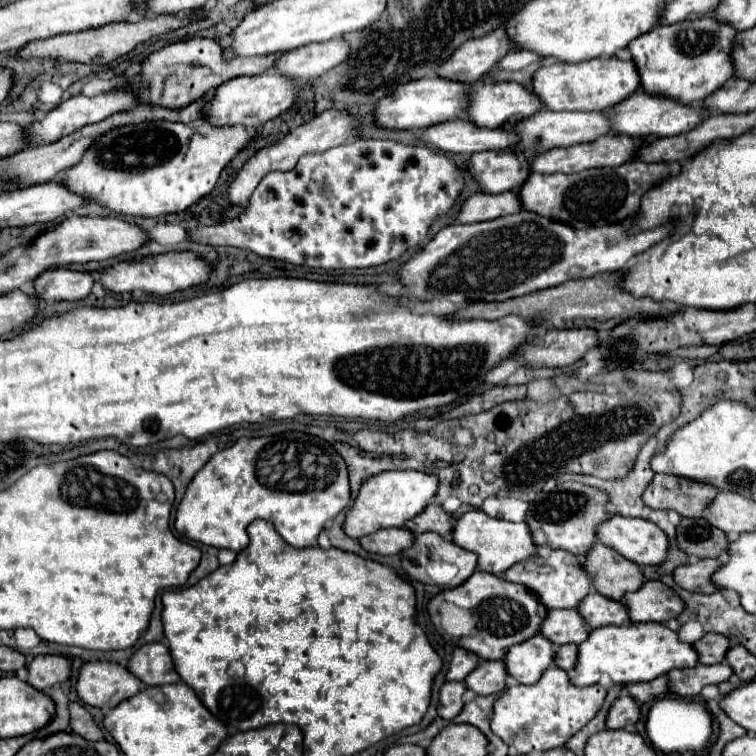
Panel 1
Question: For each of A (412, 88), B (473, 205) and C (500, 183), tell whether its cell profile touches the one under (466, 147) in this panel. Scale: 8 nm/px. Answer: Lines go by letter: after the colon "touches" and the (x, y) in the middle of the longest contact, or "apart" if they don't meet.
A: touches (441, 122)
B: apart
C: touches (488, 150)

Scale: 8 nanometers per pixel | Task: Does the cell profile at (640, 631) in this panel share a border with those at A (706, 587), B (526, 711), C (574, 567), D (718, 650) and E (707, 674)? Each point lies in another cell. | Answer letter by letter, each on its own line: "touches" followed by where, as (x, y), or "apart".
A: apart
B: touches (580, 685)
C: apart
D: touches (697, 653)
E: touches (682, 667)

